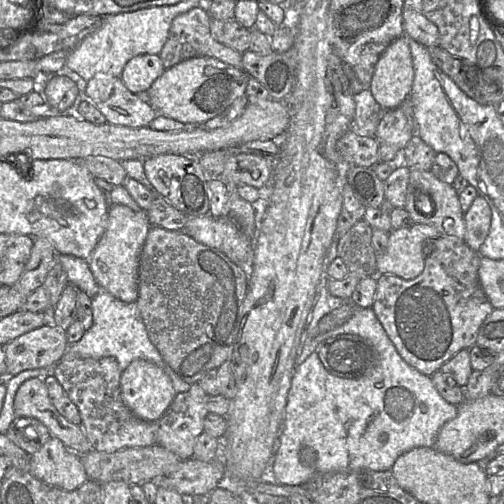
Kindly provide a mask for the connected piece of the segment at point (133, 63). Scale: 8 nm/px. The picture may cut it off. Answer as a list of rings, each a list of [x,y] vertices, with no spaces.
[[[140,54],[129,60],[120,78],[127,89],[136,94],[148,91],[164,71],[159,54]]]

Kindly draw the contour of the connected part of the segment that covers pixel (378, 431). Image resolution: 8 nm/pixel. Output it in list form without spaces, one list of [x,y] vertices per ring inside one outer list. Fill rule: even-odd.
[[[357,307],[343,325],[324,333],[324,340],[341,334],[356,335],[365,340],[374,348],[377,364],[370,374],[359,379],[332,375],[323,366],[317,352],[295,367],[284,410],[284,428],[271,463],[271,479],[275,483],[306,485],[317,474],[350,472],[362,468],[391,470],[401,454],[417,447],[434,447],[441,427],[458,413],[458,406],[443,399],[430,376],[422,374],[402,359],[372,308]],[[302,446],[310,446],[316,452],[315,469],[301,462],[299,452]]]

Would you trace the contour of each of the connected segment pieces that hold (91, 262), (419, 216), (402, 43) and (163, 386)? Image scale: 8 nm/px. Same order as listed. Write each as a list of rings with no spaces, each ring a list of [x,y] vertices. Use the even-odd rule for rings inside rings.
[[[122,204],[109,205],[105,232],[86,260],[99,287],[123,302],[138,298],[140,254],[150,227],[144,210],[135,212]]]
[[[430,170],[417,175],[416,190],[409,182],[403,209],[409,213],[414,223],[432,225],[439,231],[440,236],[464,240],[466,226],[459,193],[452,184],[440,181]],[[419,194],[429,195],[434,206],[432,215],[426,216],[417,209],[416,199]]]
[[[408,36],[394,40],[380,56],[370,91],[384,111],[399,107],[408,97],[414,79]]]
[[[137,359],[122,372],[121,396],[138,418],[157,422],[172,404],[176,391],[170,377],[156,364]]]

